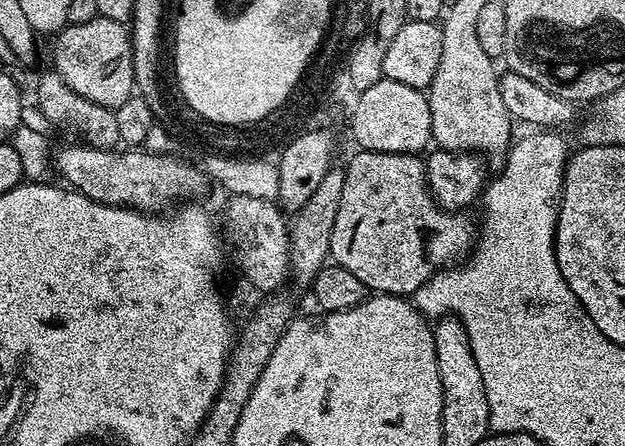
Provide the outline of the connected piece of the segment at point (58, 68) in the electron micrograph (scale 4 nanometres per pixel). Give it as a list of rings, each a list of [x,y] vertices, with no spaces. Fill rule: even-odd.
[[[98,16],[91,23],[66,24],[54,41],[52,68],[71,91],[114,111],[134,96],[133,39],[125,25]]]

